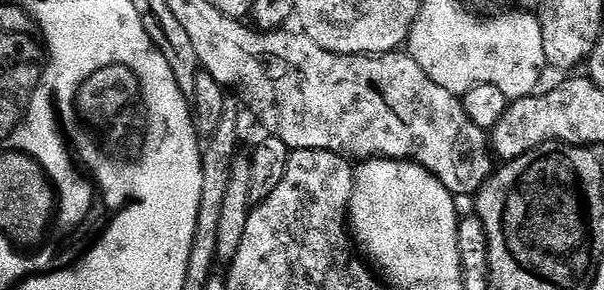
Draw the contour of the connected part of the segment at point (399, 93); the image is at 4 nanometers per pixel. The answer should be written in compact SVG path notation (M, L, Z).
M301 31L286 32L263 32L257 40L258 109L262 109L262 115L256 121L266 128L269 136L283 140L291 151L319 149L339 153L358 163L375 157L412 161L415 165L423 165L458 199L469 193L470 196L477 194L490 178L496 165L488 146L487 130L472 123L465 104L455 94L428 79L409 52L349 57L324 51Z

